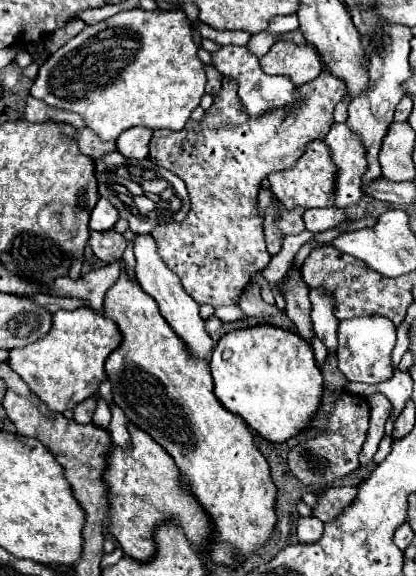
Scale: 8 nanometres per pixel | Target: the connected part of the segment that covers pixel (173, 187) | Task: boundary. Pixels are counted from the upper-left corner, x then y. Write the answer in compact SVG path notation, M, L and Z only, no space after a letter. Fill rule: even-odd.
M117 150L107 152L105 158L107 160L99 162L97 168L95 168L97 180L101 184L101 194L105 196L107 190L109 190L111 204L115 204L115 208L123 206L123 220L129 222L129 230L131 232L135 232L135 234L149 234L157 224L183 222L185 220L187 212L191 210L191 202L189 202L187 188L185 188L185 184L181 182L179 176L175 176L173 172L169 172L165 168L159 168L149 158L147 160L131 160L131 158L125 158ZM105 184L107 184L107 190L105 190ZM137 190L141 190L141 192L137 192ZM135 194L147 196L147 198L151 198L155 202L155 210L153 210L155 212L155 220L149 220L147 218L149 214L141 214L139 212L139 208L135 206L135 200L133 200Z

